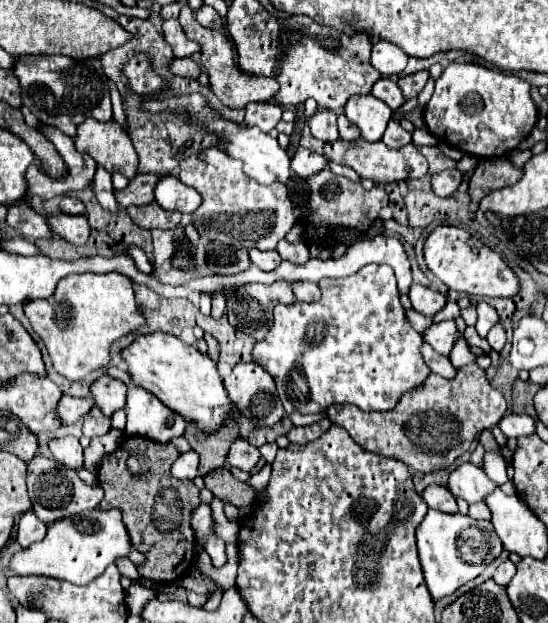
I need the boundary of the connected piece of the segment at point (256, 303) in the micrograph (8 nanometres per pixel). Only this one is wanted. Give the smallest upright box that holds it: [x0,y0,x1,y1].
[227,282,295,340]

